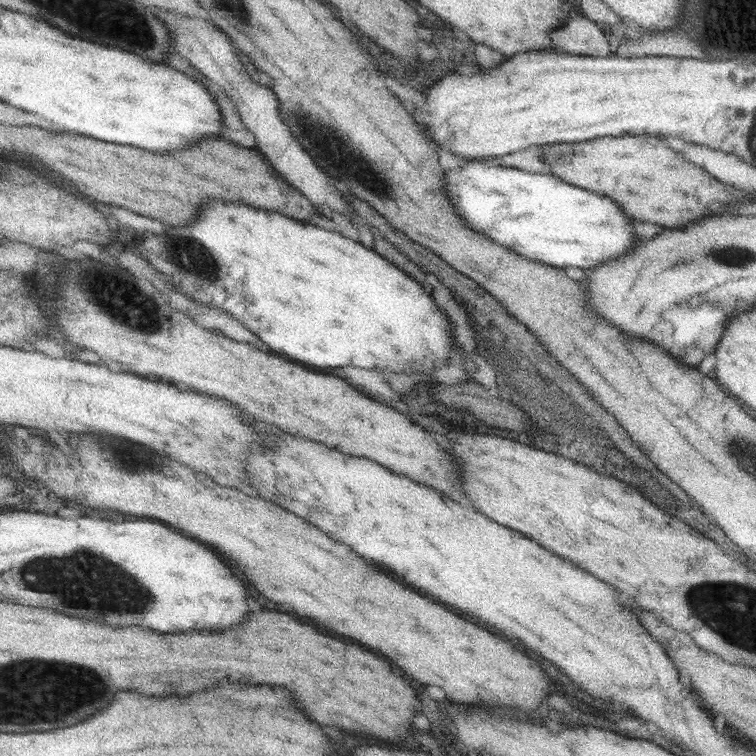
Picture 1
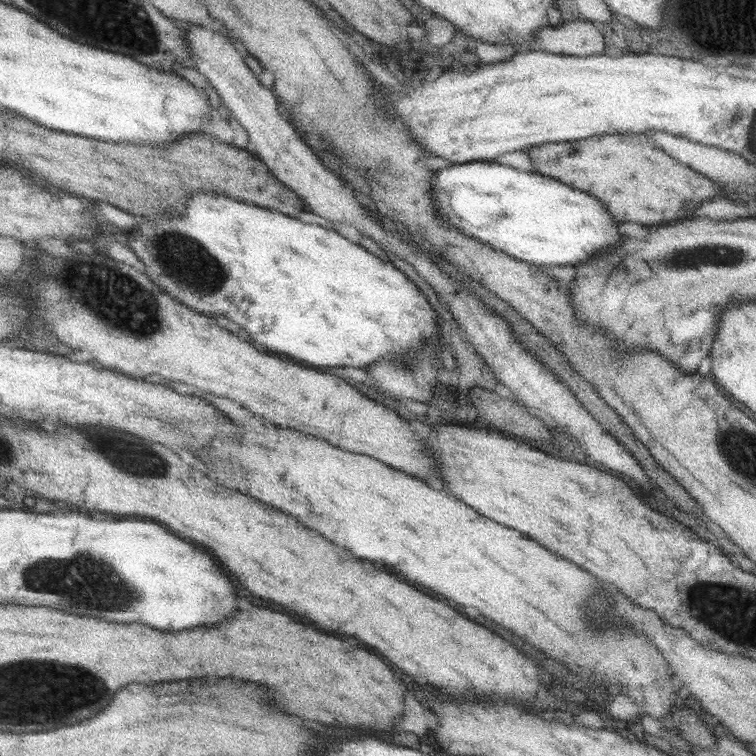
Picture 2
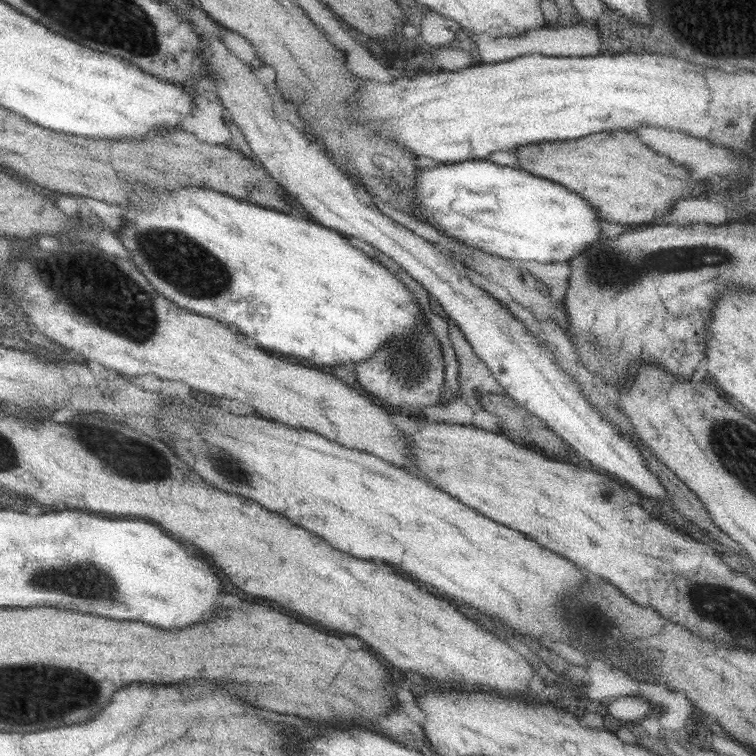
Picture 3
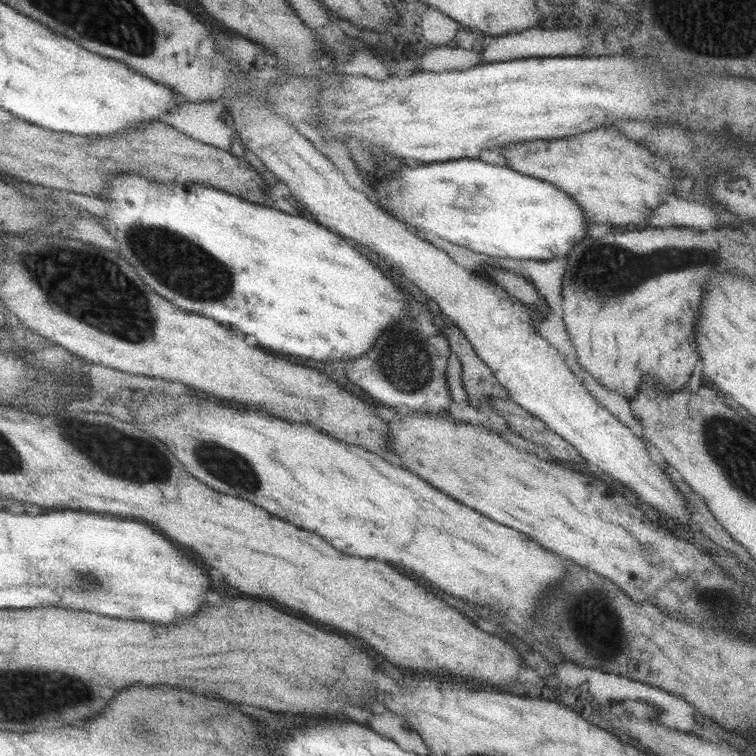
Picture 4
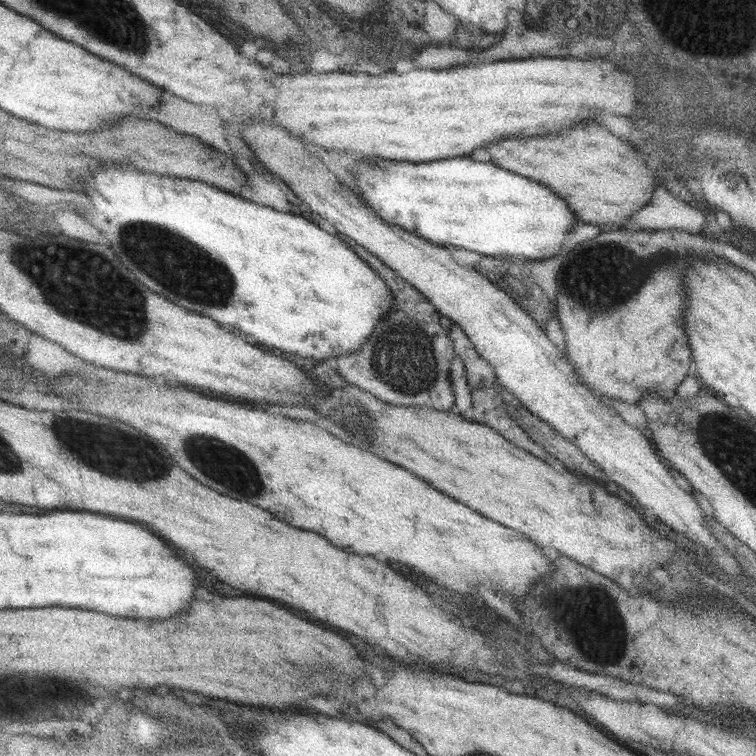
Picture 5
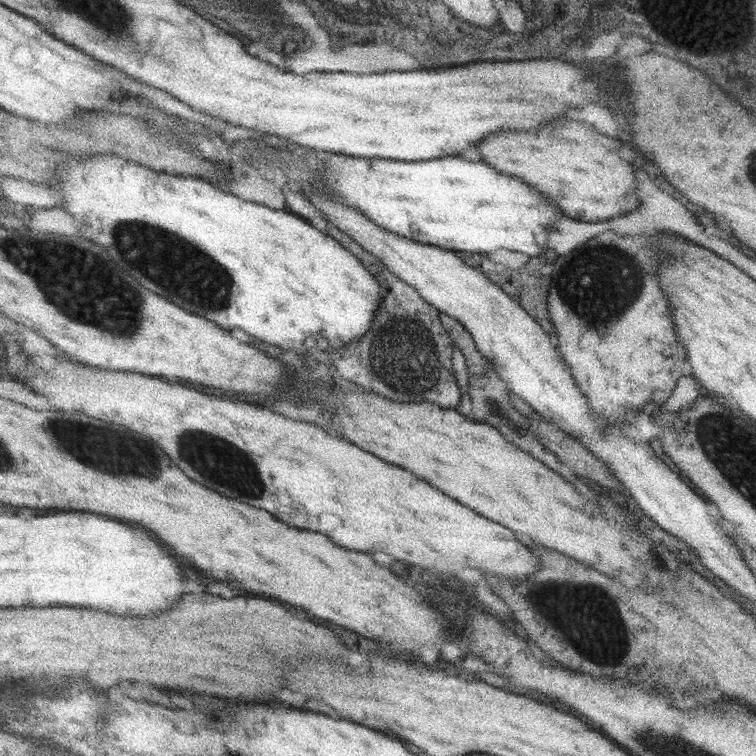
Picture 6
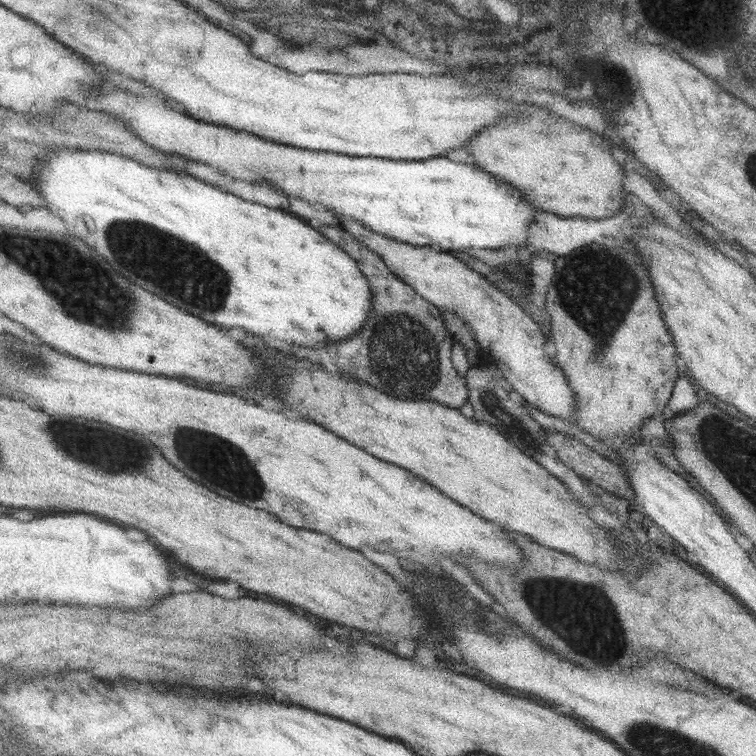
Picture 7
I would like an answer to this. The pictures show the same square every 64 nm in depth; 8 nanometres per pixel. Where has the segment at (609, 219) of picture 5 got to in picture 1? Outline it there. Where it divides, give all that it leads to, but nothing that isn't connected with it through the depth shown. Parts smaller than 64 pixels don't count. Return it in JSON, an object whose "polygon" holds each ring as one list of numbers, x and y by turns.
{"polygon":[[605,136,583,142,555,143,549,152,541,154,540,160,563,182,609,196,631,220,651,222,668,229,707,217,707,206,711,202,735,204,739,200,739,204,753,196,713,180,655,136]]}

